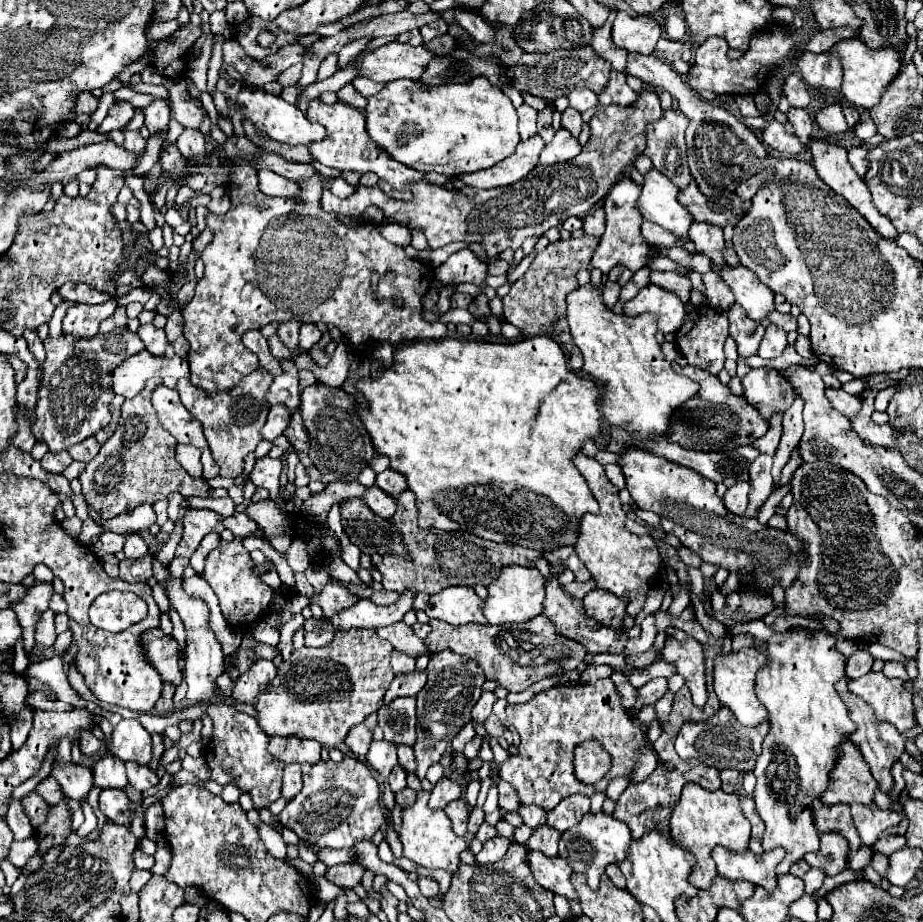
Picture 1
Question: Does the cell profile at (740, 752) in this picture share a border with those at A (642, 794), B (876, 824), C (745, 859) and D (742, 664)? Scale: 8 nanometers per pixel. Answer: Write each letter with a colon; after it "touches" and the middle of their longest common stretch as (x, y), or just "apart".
A: touches (694, 759)
B: apart
C: apart
D: touches (737, 719)

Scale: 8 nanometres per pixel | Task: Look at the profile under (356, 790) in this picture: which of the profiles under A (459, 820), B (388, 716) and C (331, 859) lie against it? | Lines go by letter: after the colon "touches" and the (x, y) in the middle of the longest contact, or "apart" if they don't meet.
A: apart
B: apart
C: touches (336, 848)

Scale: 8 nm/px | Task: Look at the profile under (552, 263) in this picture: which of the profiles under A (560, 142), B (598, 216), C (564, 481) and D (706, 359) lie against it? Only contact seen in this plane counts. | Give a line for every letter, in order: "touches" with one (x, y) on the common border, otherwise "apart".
A: apart
B: touches (592, 236)
C: touches (558, 345)
D: apart

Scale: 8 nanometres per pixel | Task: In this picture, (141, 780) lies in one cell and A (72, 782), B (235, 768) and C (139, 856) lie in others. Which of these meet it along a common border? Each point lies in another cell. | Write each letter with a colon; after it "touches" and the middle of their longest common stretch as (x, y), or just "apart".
A: apart
B: apart
C: apart

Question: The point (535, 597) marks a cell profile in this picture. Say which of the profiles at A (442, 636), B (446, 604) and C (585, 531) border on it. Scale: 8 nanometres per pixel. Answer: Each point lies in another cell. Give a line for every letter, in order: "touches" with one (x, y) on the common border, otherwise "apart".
A: touches (514, 623)
B: touches (483, 613)
C: apart

